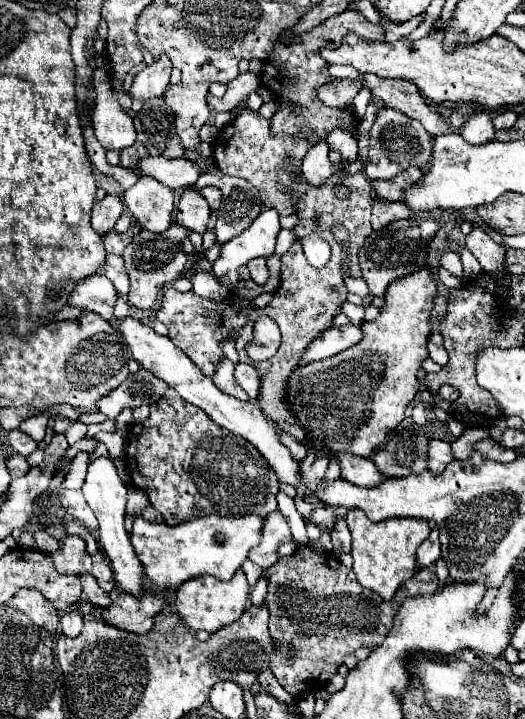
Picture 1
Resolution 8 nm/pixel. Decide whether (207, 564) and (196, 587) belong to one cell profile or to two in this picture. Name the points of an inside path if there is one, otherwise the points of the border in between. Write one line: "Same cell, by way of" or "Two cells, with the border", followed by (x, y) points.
Two cells, with the border (176, 591), (183, 582), (191, 580), (191, 578), (198, 578), (199, 576), (209, 575), (222, 581), (231, 580), (235, 572), (241, 567)

